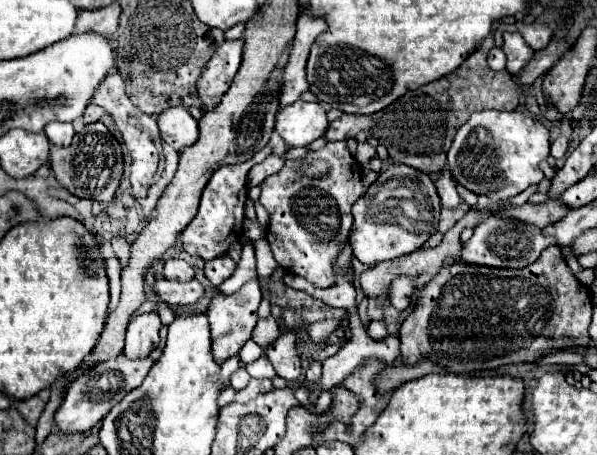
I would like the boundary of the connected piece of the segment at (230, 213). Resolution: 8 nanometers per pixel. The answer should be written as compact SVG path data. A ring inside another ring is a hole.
M265 146L257 156L253 156L251 160L243 162L243 164L233 164L233 166L225 166L219 168L209 184L205 186L205 192L201 196L201 206L197 216L191 220L191 224L181 232L181 242L185 252L193 254L193 256L201 256L203 260L213 260L217 256L227 254L229 246L241 238L243 234L243 206L247 200L247 172L263 162L267 156L271 154L271 146Z

